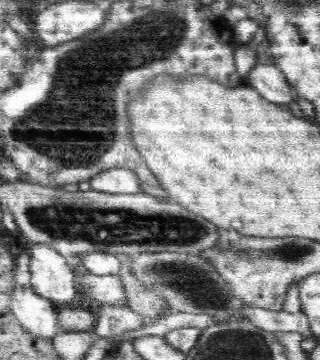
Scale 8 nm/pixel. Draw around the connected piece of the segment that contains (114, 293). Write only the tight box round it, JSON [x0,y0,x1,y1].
[72,268,127,305]

